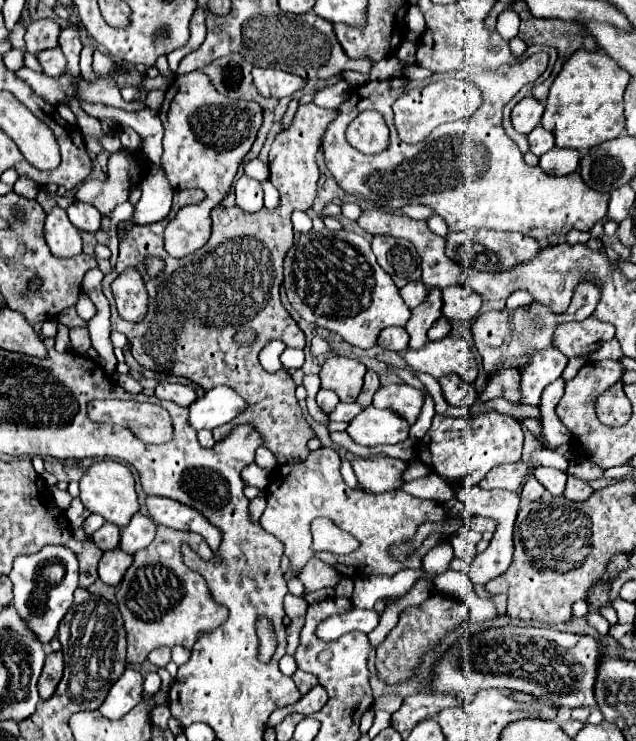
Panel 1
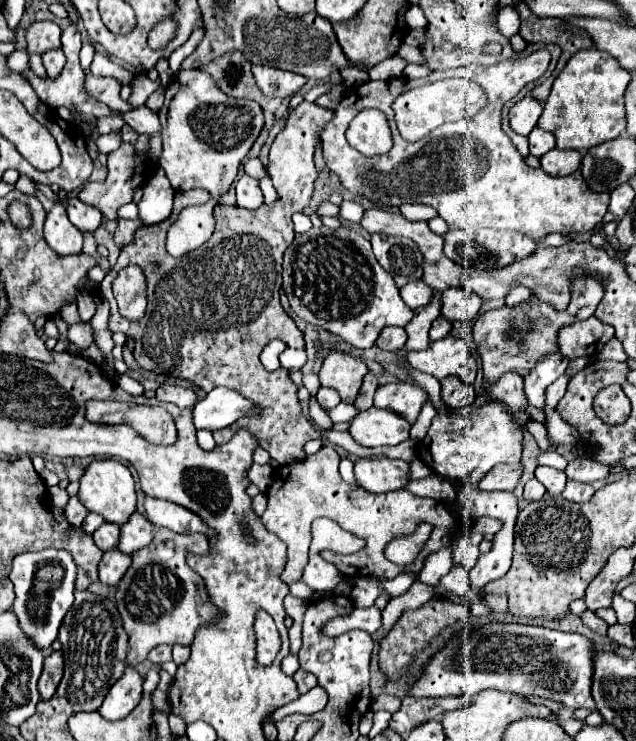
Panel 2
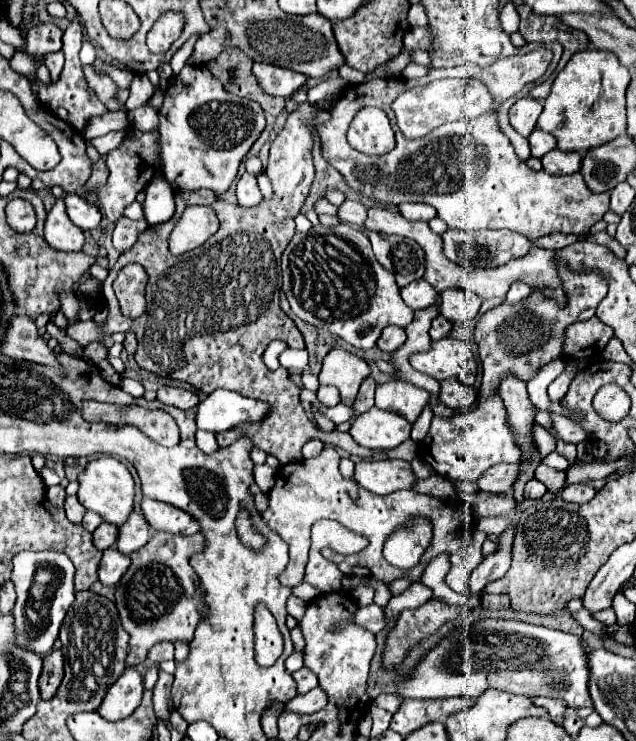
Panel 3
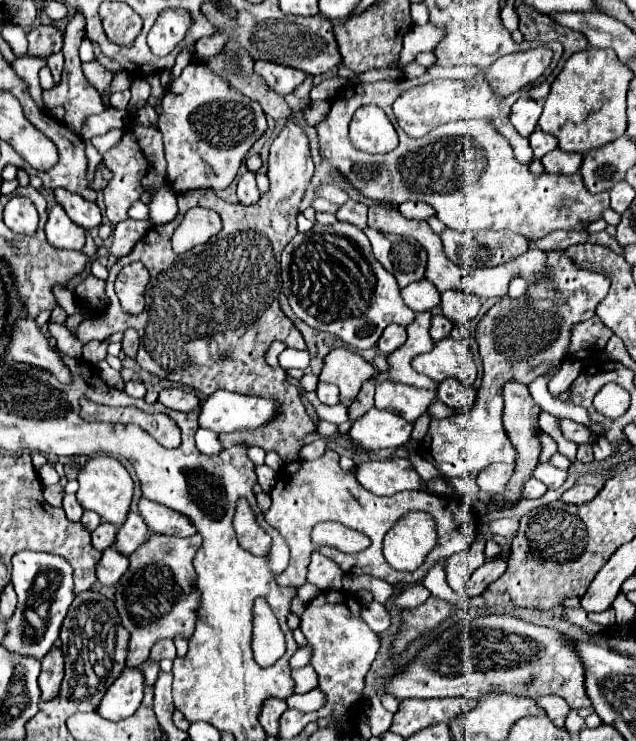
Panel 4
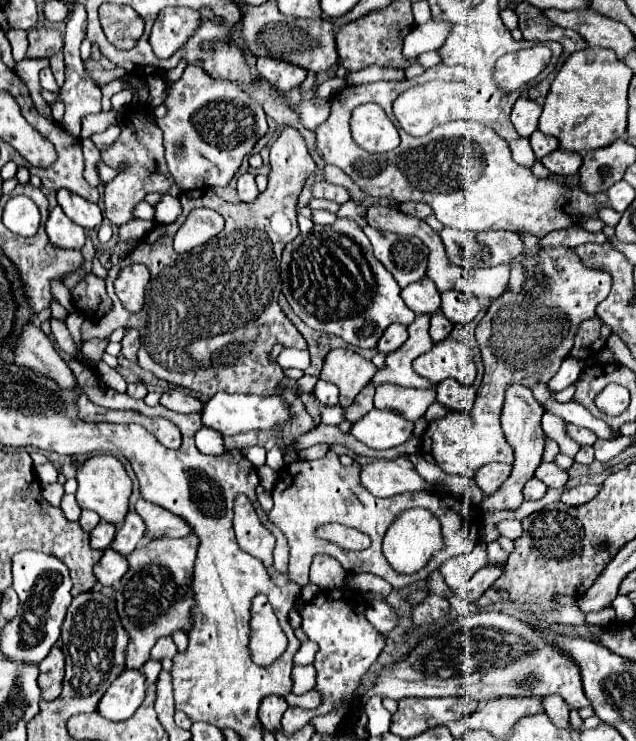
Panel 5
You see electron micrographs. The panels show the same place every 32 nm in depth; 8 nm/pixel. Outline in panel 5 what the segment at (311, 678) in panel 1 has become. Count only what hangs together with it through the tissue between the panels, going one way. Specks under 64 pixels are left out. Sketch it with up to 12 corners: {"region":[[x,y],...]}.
{"region":[[294,666],[292,692],[306,694],[314,688],[314,666]]}

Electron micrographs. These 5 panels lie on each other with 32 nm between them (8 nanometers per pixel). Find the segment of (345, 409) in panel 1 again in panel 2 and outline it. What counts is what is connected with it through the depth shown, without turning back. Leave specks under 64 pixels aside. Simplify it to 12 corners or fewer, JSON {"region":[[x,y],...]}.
{"region":[[340,402],[326,410],[332,422],[350,422],[358,414],[352,404]]}

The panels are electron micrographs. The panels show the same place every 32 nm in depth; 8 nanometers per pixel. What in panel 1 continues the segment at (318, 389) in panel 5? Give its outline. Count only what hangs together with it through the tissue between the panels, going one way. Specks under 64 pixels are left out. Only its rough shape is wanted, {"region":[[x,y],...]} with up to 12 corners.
{"region":[[320,388],[318,404],[326,414],[336,408],[338,394]]}

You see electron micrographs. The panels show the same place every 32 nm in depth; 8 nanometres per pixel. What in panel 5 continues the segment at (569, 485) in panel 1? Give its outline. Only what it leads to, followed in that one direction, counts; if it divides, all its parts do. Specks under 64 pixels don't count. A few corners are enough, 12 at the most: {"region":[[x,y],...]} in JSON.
{"region":[[576,486],[560,500],[566,506],[582,506],[598,494],[598,486]]}

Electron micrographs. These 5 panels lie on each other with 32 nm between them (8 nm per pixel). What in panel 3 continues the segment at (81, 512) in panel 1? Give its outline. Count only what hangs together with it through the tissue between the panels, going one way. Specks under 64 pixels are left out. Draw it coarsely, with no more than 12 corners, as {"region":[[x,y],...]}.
{"region":[[76,496],[66,498],[66,518],[74,524],[82,522],[86,508]]}

